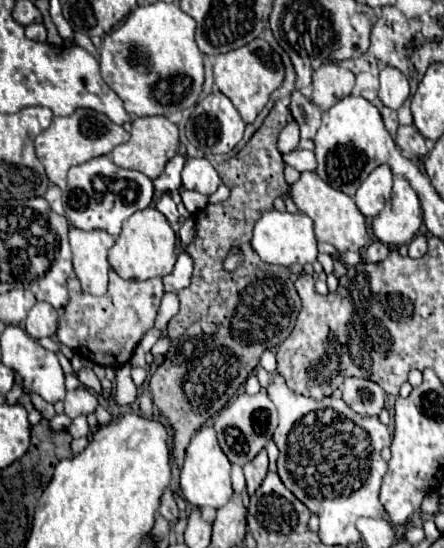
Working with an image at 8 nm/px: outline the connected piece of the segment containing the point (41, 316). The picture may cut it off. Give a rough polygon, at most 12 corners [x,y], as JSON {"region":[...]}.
{"region":[[37,302],[25,330],[39,340],[57,332],[57,310]]}

